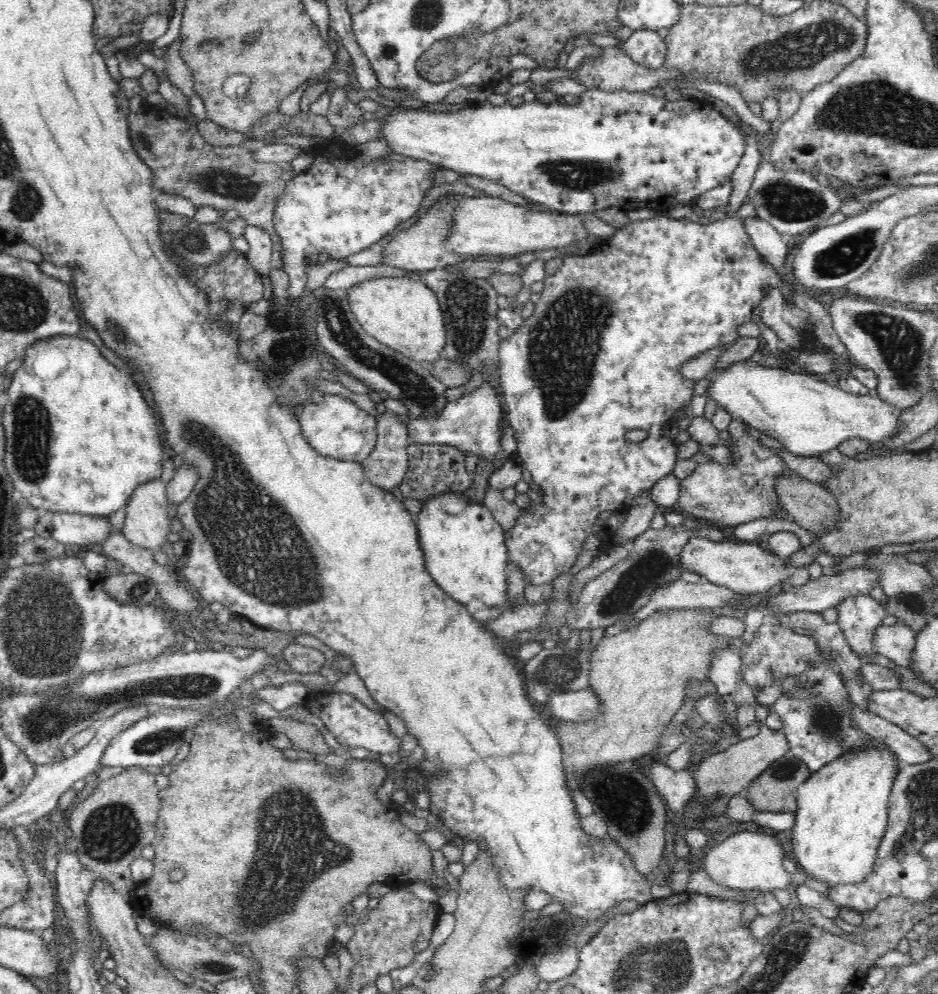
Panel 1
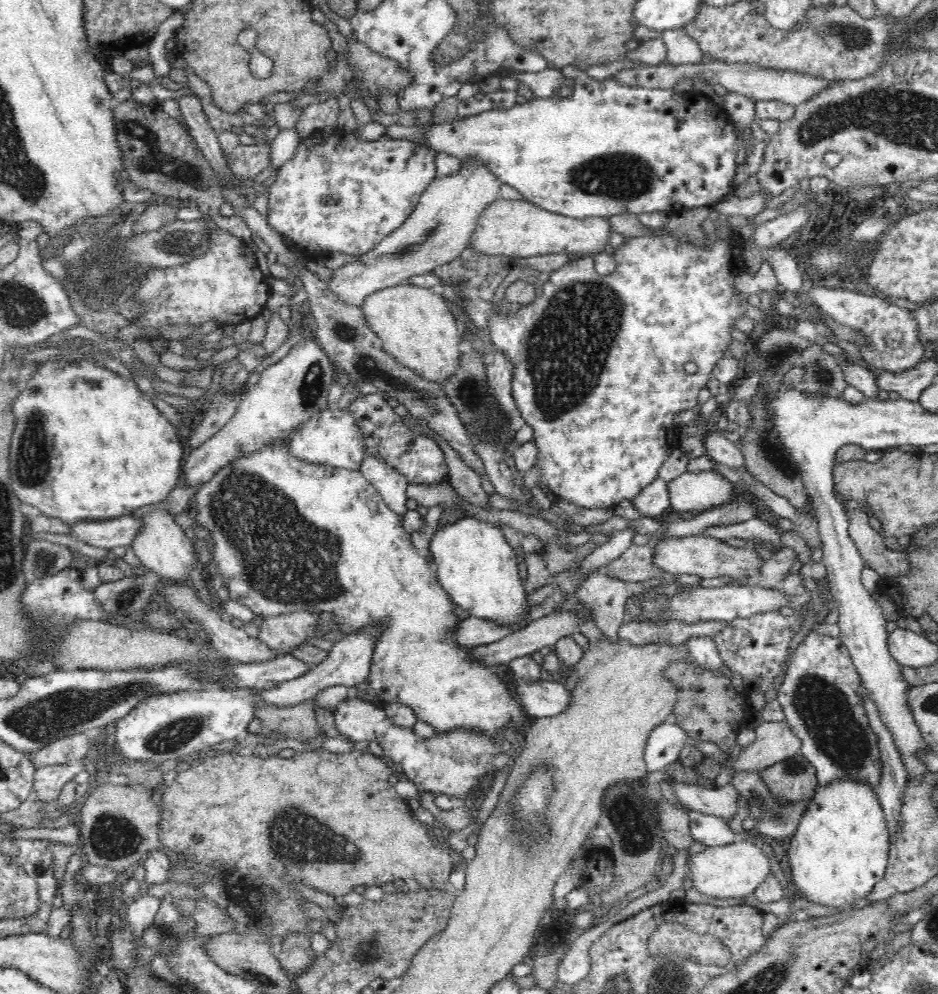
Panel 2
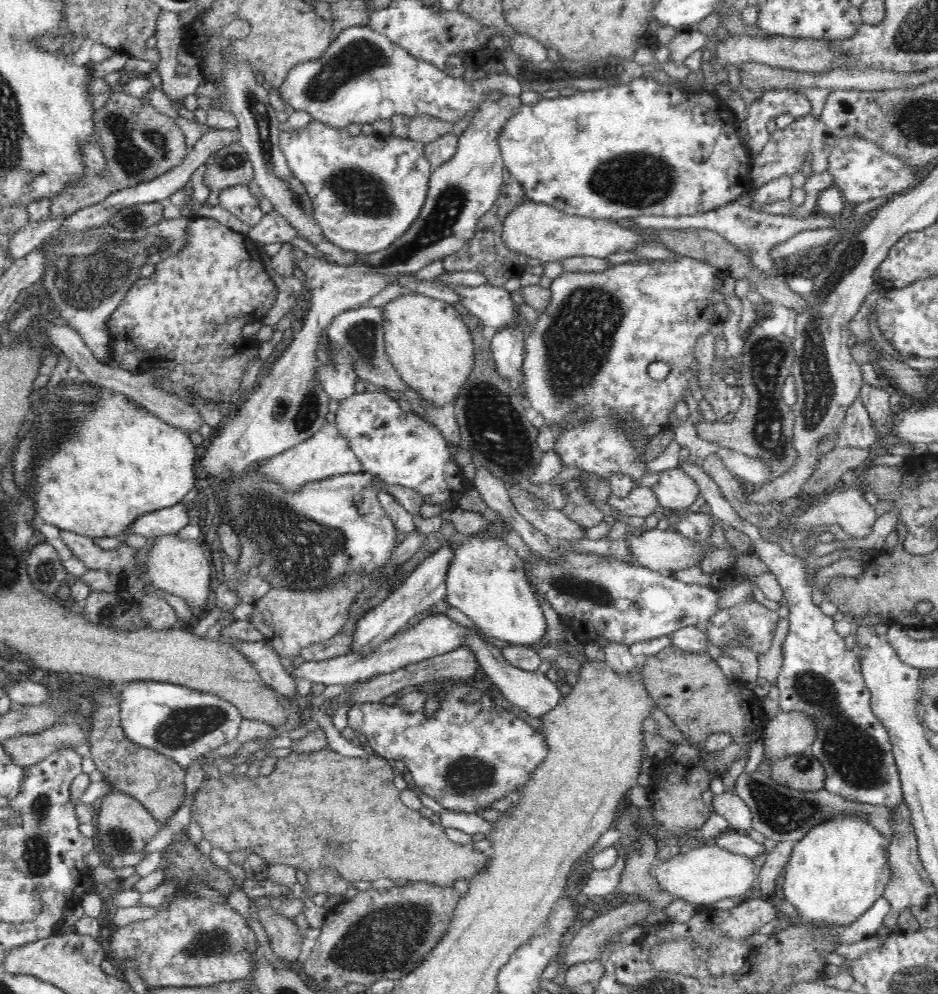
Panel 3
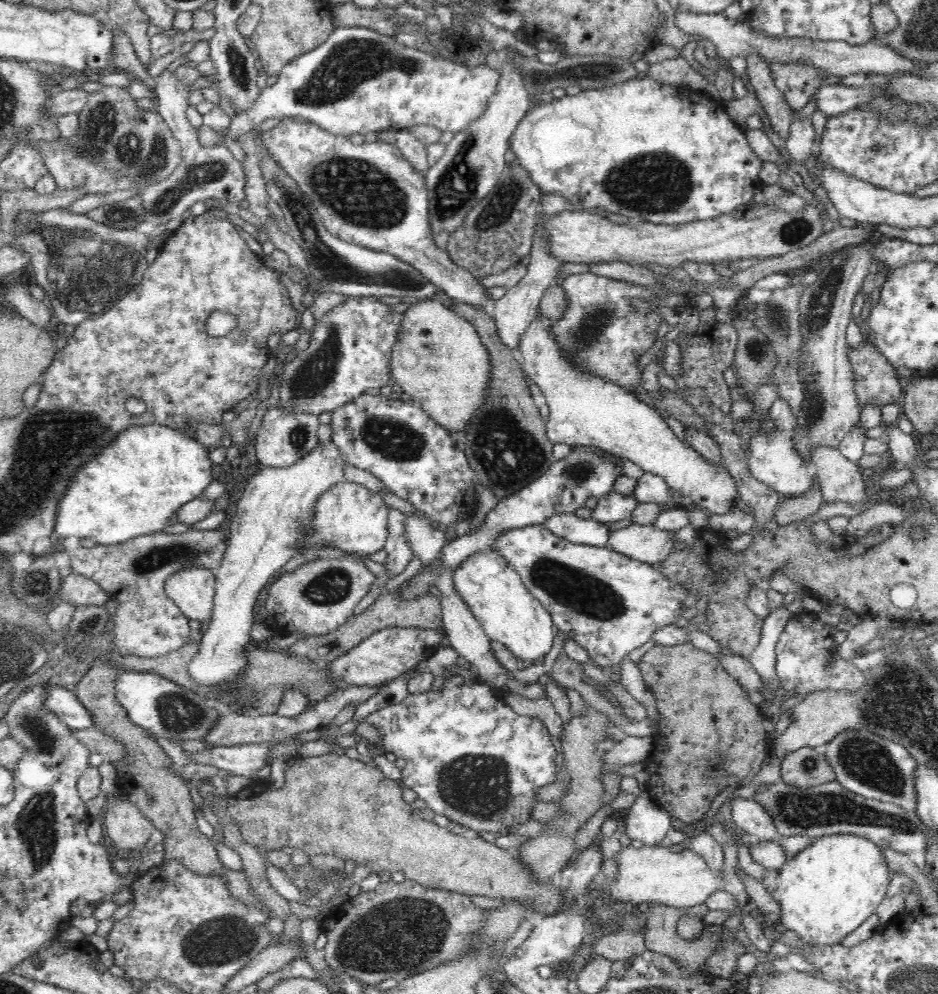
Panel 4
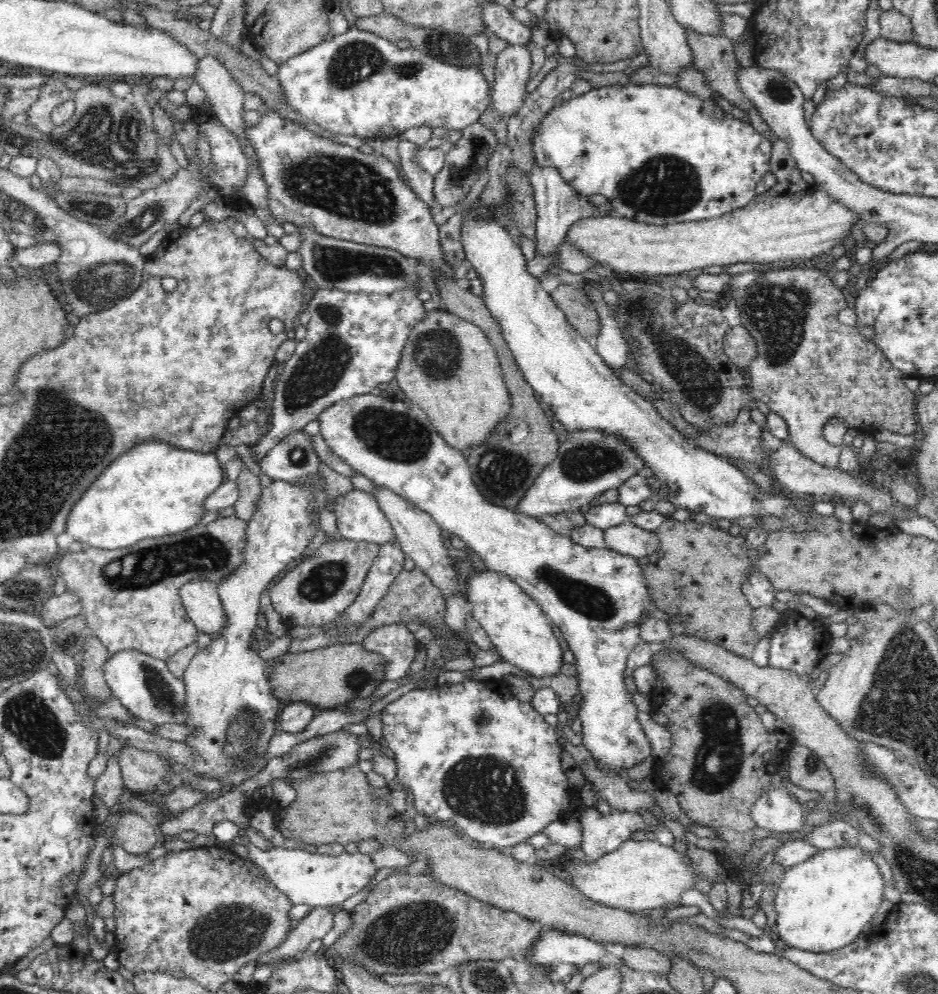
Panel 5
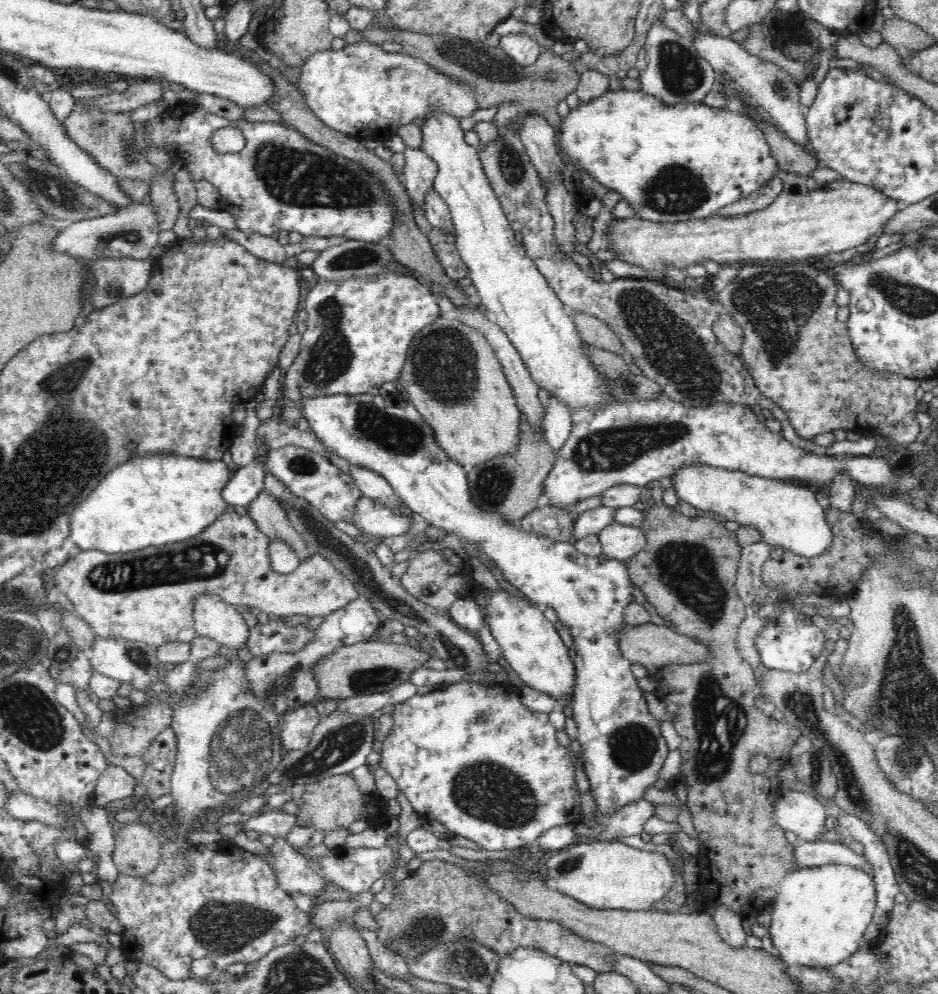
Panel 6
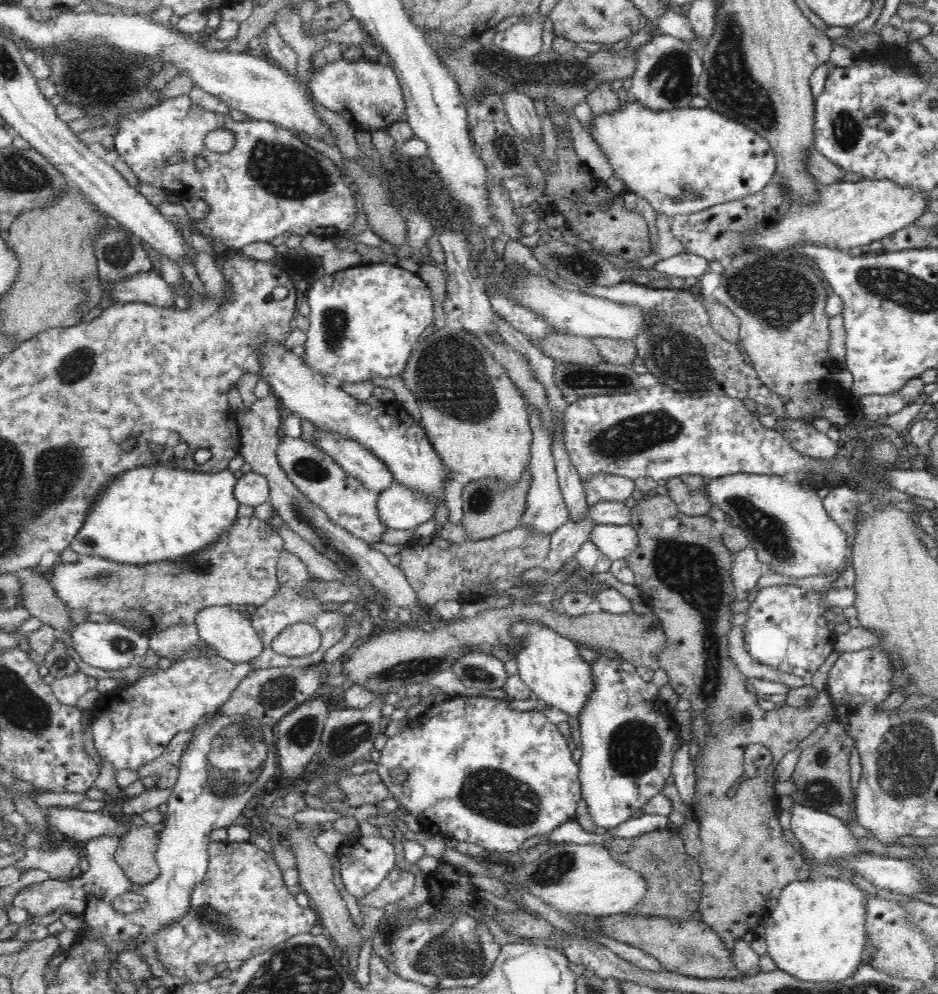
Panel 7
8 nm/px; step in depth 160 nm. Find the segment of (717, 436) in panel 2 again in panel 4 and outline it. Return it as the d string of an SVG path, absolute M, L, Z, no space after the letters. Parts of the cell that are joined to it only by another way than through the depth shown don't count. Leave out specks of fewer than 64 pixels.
M783 431L776 432L774 436L756 436L747 441L749 452L749 470L752 477L774 489L776 493L787 497L801 495L812 484L813 477L808 474L808 465L798 455L789 434Z

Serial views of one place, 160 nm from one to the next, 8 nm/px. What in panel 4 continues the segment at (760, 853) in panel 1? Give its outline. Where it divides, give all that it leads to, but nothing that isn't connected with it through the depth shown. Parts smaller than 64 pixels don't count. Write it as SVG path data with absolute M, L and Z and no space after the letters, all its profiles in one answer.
M629 845L621 848L614 858L618 863L618 878L614 884L607 884L606 892L614 901L625 901L630 908L639 908L644 902L662 903L675 908L690 908L705 904L716 891L724 889L725 872L722 869L710 869L703 856L690 849L671 852L668 847L648 846L635 848Z

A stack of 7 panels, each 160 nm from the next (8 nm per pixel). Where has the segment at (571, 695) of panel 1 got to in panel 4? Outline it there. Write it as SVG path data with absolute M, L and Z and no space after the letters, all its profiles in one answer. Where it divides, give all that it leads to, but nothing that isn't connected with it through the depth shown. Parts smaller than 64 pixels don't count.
M440 569L435 578L435 586L442 592L442 616L443 626L445 627L446 638L449 643L459 654L466 665L474 667L480 679L484 684L491 688L503 688L506 693L520 695L528 700L541 699L547 696L545 685L540 684L539 681L532 684L523 684L518 681L512 672L508 671L508 667L504 666L495 657L494 651L491 647L491 638L485 633L483 626L479 620L476 620L474 613L470 611L468 605L462 601L462 597L458 595L458 591L454 589L454 581L452 581L452 572L450 569Z

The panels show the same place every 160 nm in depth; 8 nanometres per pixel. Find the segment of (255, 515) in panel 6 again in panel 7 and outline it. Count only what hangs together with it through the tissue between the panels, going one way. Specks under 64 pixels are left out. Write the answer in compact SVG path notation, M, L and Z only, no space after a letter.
M274 512L274 516L268 520L269 526L276 532L284 542L284 551L295 554L304 564L310 576L323 578L324 580L339 580L345 582L344 572L338 569L330 559L324 557L314 549L306 540L303 540L296 532L293 532L284 519Z

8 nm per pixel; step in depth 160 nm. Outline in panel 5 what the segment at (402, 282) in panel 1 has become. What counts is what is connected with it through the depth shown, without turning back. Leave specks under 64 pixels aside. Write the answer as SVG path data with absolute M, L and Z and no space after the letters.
M428 310L424 312L424 318L418 320L418 322L412 326L406 344L404 344L404 348L402 348L402 354L400 354L400 362L398 362L395 379L398 381L400 390L406 393L407 401L414 402L428 416L428 419L432 422L436 431L444 438L444 441L446 441L448 445L458 448L458 451L466 452L470 450L470 448L484 443L491 436L494 428L511 412L511 394L508 393L508 388L501 373L499 356L490 344L488 337L479 326L446 310Z

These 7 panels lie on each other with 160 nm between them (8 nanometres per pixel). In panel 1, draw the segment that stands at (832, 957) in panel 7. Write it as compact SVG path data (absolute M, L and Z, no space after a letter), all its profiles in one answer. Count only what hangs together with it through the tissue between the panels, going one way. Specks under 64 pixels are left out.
M868 738L864 746L854 746L838 758L824 764L796 788L797 811L793 826L791 852L793 859L810 877L820 878L829 885L862 883L873 872L876 850L886 826L893 784L901 763L895 752L883 740Z

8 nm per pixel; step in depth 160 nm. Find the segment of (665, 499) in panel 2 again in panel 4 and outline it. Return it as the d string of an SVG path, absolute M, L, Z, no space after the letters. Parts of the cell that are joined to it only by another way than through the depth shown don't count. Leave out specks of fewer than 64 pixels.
M614 489L610 490L599 498L597 506L593 508L593 519L600 523L630 519L630 515L639 503L633 494L620 494Z

